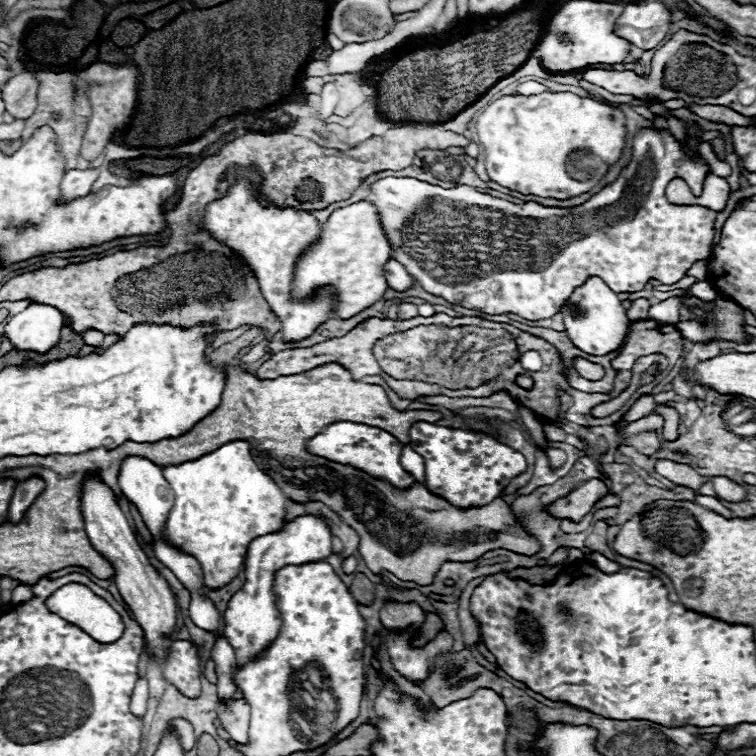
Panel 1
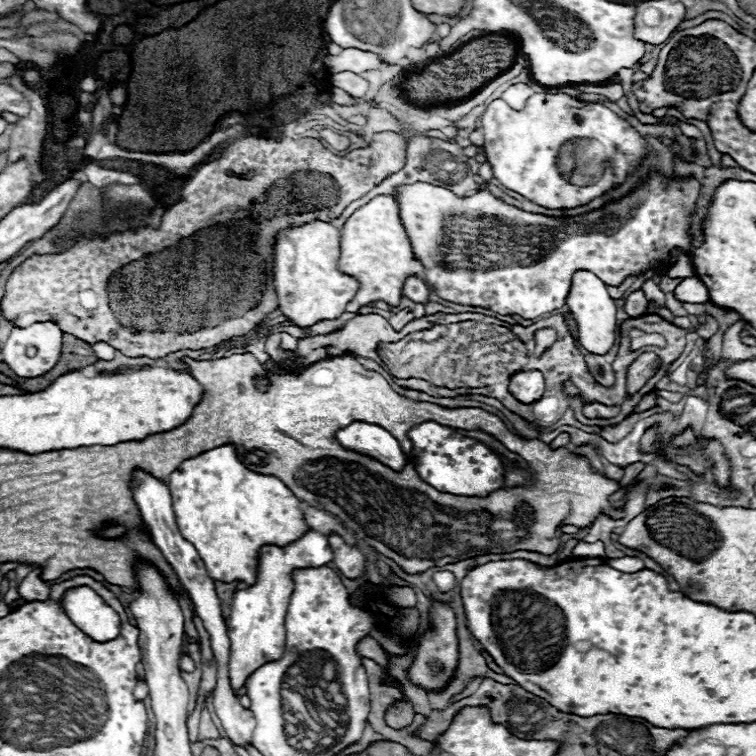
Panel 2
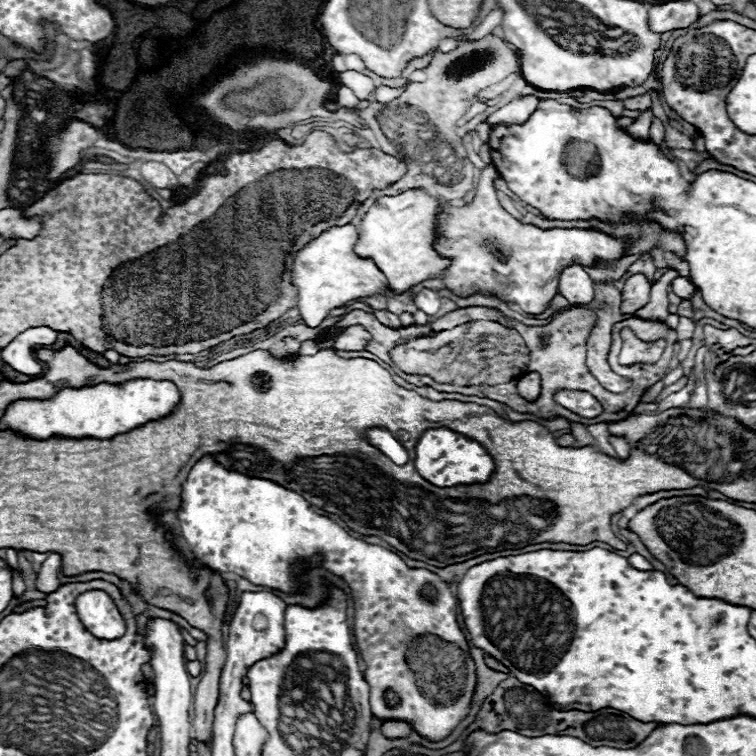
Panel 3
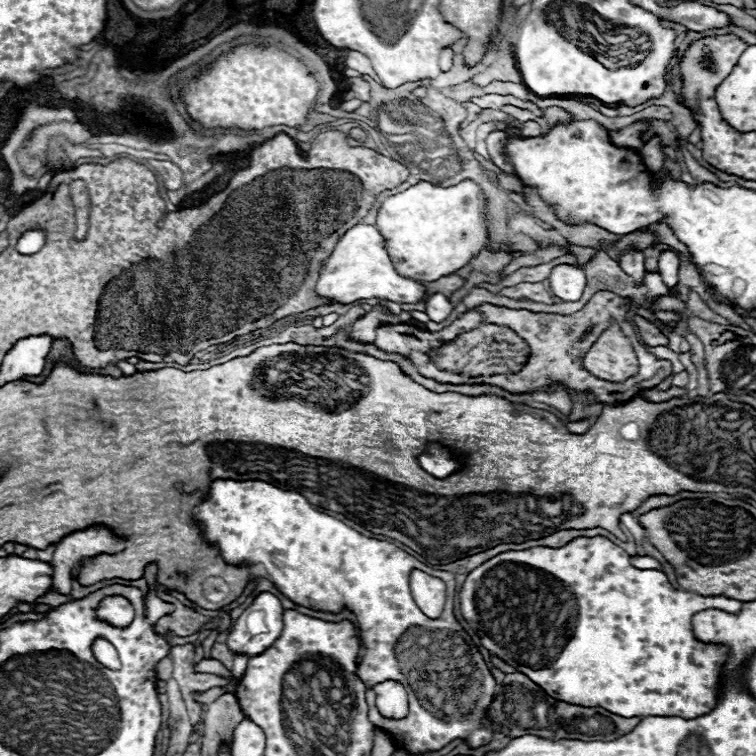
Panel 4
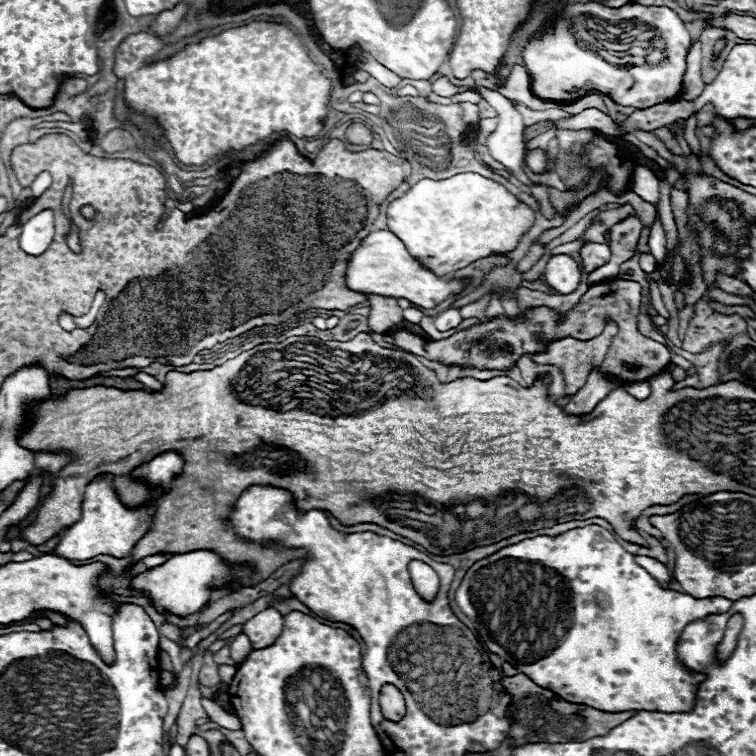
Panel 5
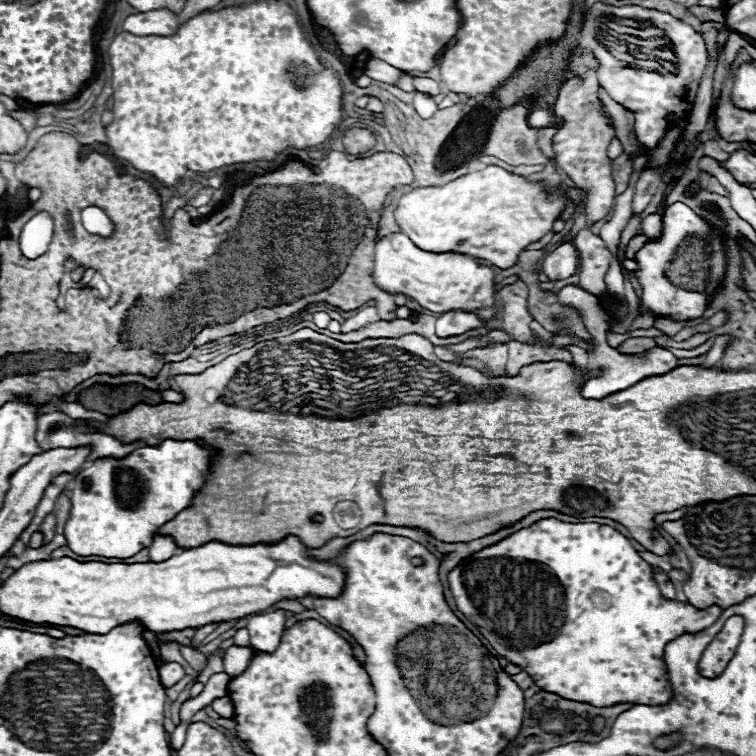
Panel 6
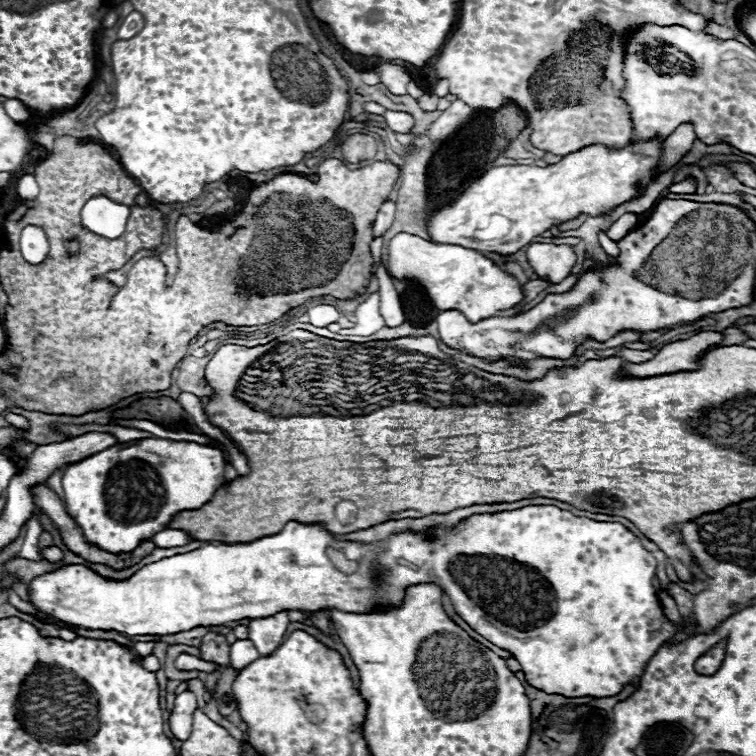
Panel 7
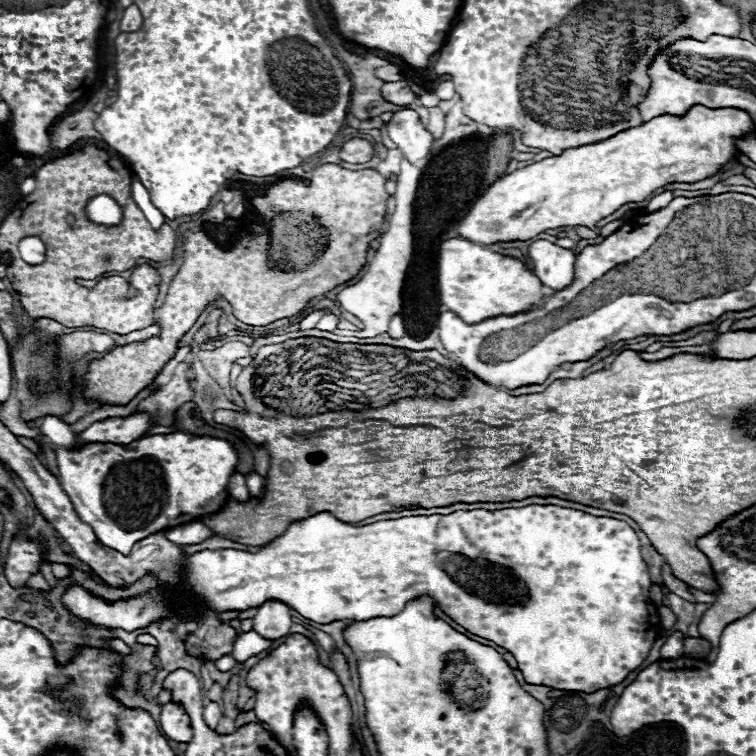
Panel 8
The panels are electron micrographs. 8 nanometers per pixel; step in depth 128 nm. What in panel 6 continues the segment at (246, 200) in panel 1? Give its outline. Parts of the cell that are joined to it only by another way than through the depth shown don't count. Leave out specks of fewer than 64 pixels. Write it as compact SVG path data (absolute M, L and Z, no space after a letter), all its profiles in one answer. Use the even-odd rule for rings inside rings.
M396 232L380 238L374 254L374 282L380 290L402 292L414 298L422 308L432 312L464 310L476 312L496 304L494 272L478 264L472 256L452 252L426 252L420 250L406 234Z

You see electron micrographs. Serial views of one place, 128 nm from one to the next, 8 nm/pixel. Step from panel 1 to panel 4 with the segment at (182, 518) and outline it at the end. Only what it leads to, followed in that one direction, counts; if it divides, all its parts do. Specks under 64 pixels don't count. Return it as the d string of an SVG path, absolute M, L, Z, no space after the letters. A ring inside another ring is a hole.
M214 480L210 486L210 494L206 502L194 508L194 516L198 520L204 520L206 524L206 538L216 542L220 546L220 552L226 562L238 564L262 564L270 576L270 580L278 586L278 590L292 602L318 610L318 612L332 612L340 614L342 610L348 610L356 614L358 628L360 628L360 640L366 648L366 654L362 662L358 664L356 674L366 684L366 702L368 704L368 716L370 722L384 730L392 740L404 748L410 754L426 754L432 750L440 750L452 740L460 738L470 748L480 748L488 744L494 736L494 726L486 716L472 716L478 702L486 700L486 712L494 700L496 694L496 680L490 674L480 650L472 644L466 630L458 624L452 608L454 608L454 576L444 570L434 570L414 556L406 554L398 546L382 540L374 540L368 536L358 534L344 522L318 512L308 500L290 490L280 490L268 482L262 480ZM420 568L432 576L438 576L446 584L446 598L444 610L440 618L428 618L416 604L410 594L410 570ZM384 680L396 680L400 682L408 692L410 702L410 714L408 720L386 720L380 716L375 704L373 687Z

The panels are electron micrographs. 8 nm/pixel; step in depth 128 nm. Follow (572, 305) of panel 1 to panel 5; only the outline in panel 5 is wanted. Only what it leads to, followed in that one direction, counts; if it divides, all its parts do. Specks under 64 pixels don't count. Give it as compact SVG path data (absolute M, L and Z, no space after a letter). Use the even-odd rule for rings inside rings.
M556 254L548 260L546 270L544 270L544 278L556 292L568 294L580 284L582 268L572 256Z

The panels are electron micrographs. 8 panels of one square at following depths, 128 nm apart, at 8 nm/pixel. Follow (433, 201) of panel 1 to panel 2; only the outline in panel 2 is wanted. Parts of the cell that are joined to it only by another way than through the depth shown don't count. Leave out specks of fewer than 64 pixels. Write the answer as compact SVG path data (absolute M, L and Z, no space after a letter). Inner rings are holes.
M648 172L648 180L630 196L626 196L620 202L608 204L602 210L594 210L588 212L584 216L576 216L576 218L550 218L550 216L542 216L542 214L532 214L532 212L524 212L516 206L506 204L504 200L496 198L490 190L478 190L474 196L466 196L466 198L458 198L454 192L450 192L448 188L442 186L432 186L432 184L424 184L424 182L416 182L410 186L402 186L402 192L396 196L396 200L400 202L400 216L404 222L404 228L408 232L408 238L412 242L412 248L416 252L416 256L422 260L424 264L424 274L420 278L424 278L428 282L428 286L444 300L456 302L456 304L468 304L468 306L484 306L490 308L498 314L520 314L522 318L538 318L546 312L558 310L564 306L568 290L570 290L570 278L576 270L592 270L602 282L610 284L610 286L618 286L626 276L630 274L642 274L646 270L650 270L658 260L664 262L664 268L668 264L668 252L672 248L682 248L686 252L686 248L690 246L690 210L694 208L694 202L700 196L700 184L698 180L690 180L690 182L680 182L676 180L674 184L670 184L666 188L666 184L662 182L662 178L658 176L658 172Z

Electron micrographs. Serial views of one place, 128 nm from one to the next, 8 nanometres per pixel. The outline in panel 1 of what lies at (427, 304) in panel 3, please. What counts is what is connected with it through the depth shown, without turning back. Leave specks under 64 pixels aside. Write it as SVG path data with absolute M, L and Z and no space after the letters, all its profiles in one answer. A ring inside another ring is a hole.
M390 260L390 262L384 266L384 270L386 270L388 286L390 286L392 290L396 290L396 292L406 292L408 288L414 286L414 278L412 278L412 276L408 274L408 270L406 270L402 264L398 264L396 260Z

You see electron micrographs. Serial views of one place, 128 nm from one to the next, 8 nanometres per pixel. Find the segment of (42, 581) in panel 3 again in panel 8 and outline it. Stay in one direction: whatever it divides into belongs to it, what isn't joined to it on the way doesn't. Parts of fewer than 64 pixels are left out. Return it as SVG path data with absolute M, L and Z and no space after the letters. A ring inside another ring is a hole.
M46 414L40 424L40 432L52 444L56 458L58 458L58 480L62 490L68 494L74 510L86 522L98 540L118 550L120 554L128 556L134 542L160 532L164 528L174 528L190 522L198 522L206 516L220 512L228 500L228 482L230 476L236 472L238 452L228 440L212 438L212 436L194 436L186 432L172 432L172 434L152 434L130 444L104 444L104 442L90 442L76 448L78 434L58 416Z

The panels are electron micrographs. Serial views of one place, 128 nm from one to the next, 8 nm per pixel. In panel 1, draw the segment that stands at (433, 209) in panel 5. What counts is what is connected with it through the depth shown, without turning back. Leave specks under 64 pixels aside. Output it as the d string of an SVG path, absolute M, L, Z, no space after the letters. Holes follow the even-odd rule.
M362 200L352 206L334 210L324 224L322 240L296 266L294 294L304 298L312 292L312 288L332 284L340 292L338 310L334 316L342 320L352 318L358 312L370 308L374 302L382 300L386 294L388 282L384 278L384 264L390 258L394 258L394 250L380 224L378 208L372 202Z

